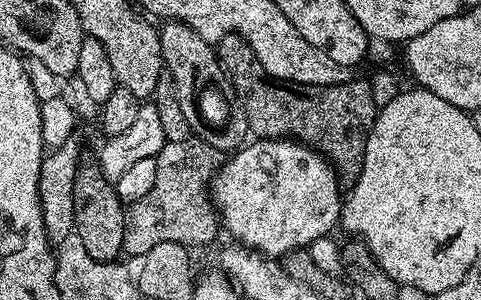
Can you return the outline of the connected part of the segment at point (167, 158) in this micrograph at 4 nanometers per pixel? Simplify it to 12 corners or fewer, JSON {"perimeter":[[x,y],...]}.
{"perimeter":[[166,142],[154,186],[127,205],[124,252],[208,244],[221,231],[217,149]]}

